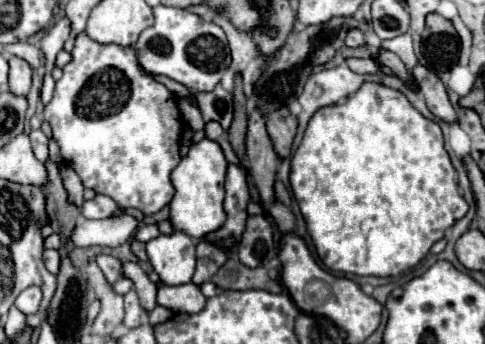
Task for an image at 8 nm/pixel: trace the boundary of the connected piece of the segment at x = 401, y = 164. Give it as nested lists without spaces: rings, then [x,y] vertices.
[[[364,83],[354,95],[348,97],[348,101],[344,105],[332,105],[332,107],[324,107],[320,109],[308,123],[308,129],[304,133],[304,139],[300,143],[300,147],[296,149],[294,157],[292,157],[292,171],[290,171],[290,185],[294,191],[294,197],[298,201],[300,213],[306,221],[306,229],[310,233],[310,239],[316,247],[316,253],[320,257],[320,261],[332,269],[332,271],[340,271],[340,273],[354,273],[354,275],[376,275],[376,277],[394,277],[400,275],[404,269],[410,269],[414,265],[418,265],[426,253],[430,251],[430,247],[440,241],[444,237],[444,231],[448,227],[452,227],[458,219],[462,219],[466,215],[466,201],[464,197],[458,193],[458,183],[456,183],[456,171],[452,167],[452,161],[444,149],[444,139],[442,139],[442,131],[440,125],[436,121],[430,121],[426,117],[422,117],[410,103],[408,99],[390,87],[384,87],[380,83]]]

